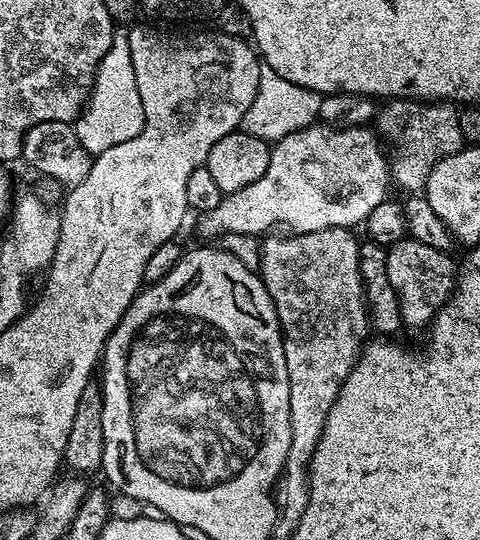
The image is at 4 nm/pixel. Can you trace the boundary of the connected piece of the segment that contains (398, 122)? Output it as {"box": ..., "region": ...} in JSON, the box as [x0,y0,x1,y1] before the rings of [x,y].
{"box":[376,98,464,192],"region":[[[396,98],[383,106],[386,107],[383,110],[381,107],[376,114],[376,130],[392,151],[388,161],[393,185],[410,190],[406,192],[425,191],[428,176],[437,162],[444,160],[444,156],[452,156],[464,145],[458,110],[446,100],[412,98]]]}

